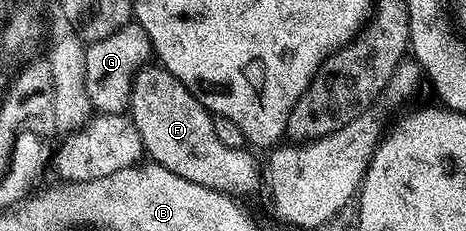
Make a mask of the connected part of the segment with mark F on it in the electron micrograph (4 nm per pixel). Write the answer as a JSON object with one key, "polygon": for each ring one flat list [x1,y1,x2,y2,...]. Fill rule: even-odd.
{"polygon":[[160,64,144,66,143,70,134,78,128,113,136,124,136,132,140,132,145,157,153,165,168,168,168,172,176,172,176,176,184,180,192,180,192,184,202,186,206,182,206,170,222,170,222,166,226,166,224,174,228,174,230,164,222,164,222,158,246,158,251,153,249,149,231,146,229,141,222,137,216,125,215,115,206,110,204,104,200,104,196,96,192,96,188,88,184,88,182,82,176,80,176,76,172,76,172,72,168,72]]}

